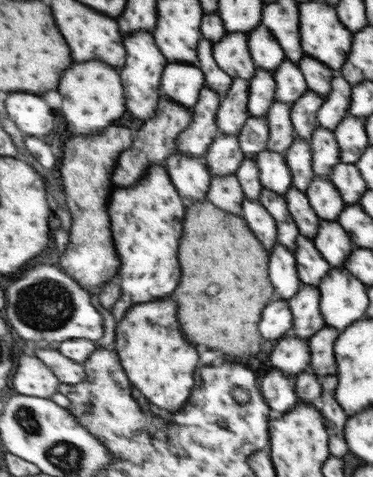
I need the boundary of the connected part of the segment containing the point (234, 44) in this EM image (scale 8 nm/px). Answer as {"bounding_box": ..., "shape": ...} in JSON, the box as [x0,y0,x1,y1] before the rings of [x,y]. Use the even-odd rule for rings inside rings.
{"bounding_box":[214,33,257,80],"shape":[[[227,33],[224,39],[214,43],[214,56],[218,64],[234,79],[250,80],[257,74],[257,64],[249,47],[249,33]]]}

